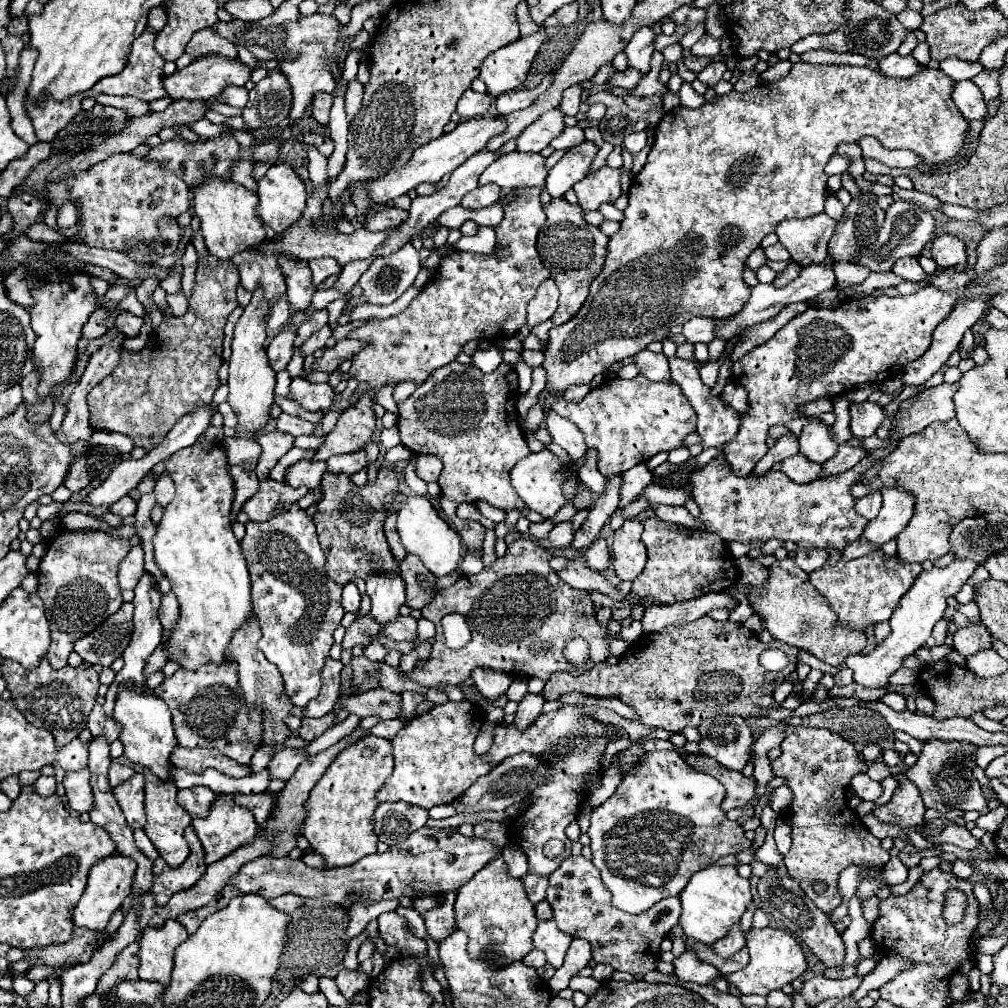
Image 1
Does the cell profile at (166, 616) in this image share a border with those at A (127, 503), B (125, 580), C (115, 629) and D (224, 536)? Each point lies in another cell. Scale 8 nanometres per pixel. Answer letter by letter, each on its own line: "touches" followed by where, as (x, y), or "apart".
A: apart
B: apart
C: apart
D: touches (179, 612)

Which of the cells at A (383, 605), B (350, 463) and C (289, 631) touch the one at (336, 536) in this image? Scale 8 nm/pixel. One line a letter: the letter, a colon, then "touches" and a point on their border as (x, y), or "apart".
A: touches (381, 572)
B: touches (338, 473)
C: touches (324, 554)

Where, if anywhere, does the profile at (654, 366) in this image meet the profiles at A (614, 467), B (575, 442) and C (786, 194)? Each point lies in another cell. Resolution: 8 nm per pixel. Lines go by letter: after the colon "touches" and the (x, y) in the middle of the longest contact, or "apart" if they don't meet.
A: touches (653, 380)
B: apart
C: touches (640, 351)

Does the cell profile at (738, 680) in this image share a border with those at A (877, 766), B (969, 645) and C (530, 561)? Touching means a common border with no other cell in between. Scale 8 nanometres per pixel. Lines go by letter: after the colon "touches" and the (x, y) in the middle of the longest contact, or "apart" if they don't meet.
A: apart
B: apart
C: touches (559, 670)

